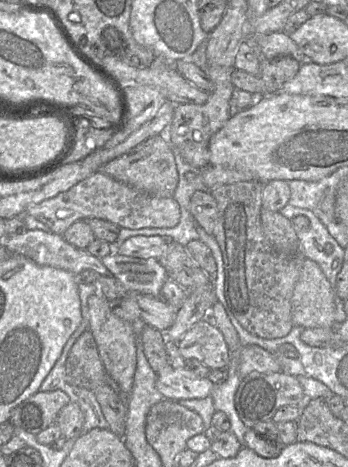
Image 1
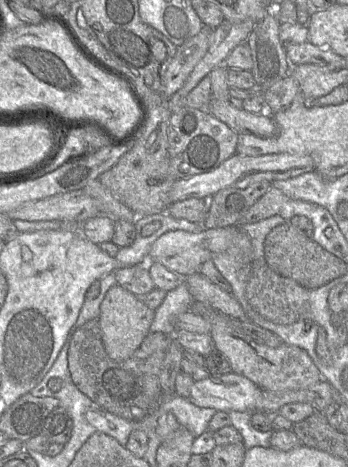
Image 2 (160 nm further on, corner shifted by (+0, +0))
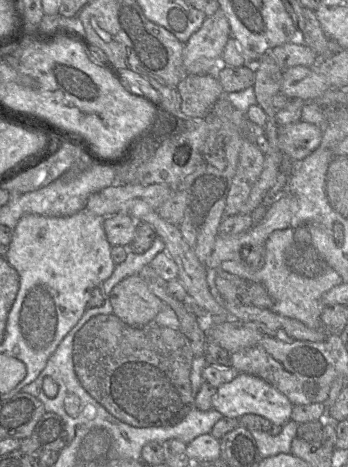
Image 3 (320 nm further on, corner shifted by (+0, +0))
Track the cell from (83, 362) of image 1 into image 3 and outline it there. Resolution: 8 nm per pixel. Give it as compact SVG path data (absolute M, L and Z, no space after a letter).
M114 314L92 317L74 336L72 345L73 368L83 389L116 419L136 428L175 426L196 408L190 379L193 359L181 331L155 324L131 327Z

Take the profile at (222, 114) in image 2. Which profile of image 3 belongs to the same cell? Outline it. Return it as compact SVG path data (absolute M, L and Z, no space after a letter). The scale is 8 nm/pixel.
M300 120L279 126L278 146L289 161L301 161L312 154L321 144L323 127Z

